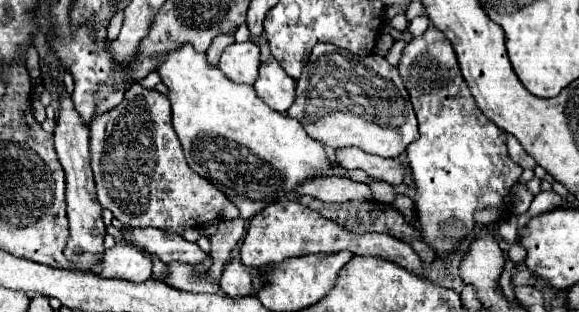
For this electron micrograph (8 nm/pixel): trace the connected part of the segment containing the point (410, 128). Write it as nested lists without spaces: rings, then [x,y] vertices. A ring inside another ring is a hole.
[[[318,43],[314,47],[308,63],[302,69],[300,81],[296,81],[296,101],[286,115],[298,119],[306,127],[306,133],[324,145],[334,149],[358,147],[378,157],[398,157],[418,137],[416,113],[398,69],[380,55],[354,57],[354,53],[330,43]]]

